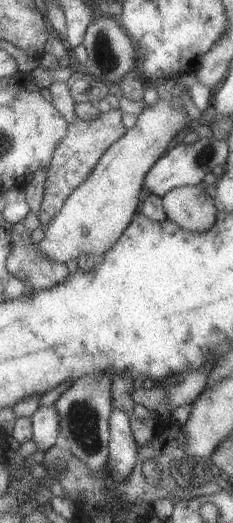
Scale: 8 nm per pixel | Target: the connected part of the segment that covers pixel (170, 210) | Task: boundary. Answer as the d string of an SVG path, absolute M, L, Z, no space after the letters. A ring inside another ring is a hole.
M198 185L173 188L161 201L167 219L185 232L207 232L217 220L213 198Z

